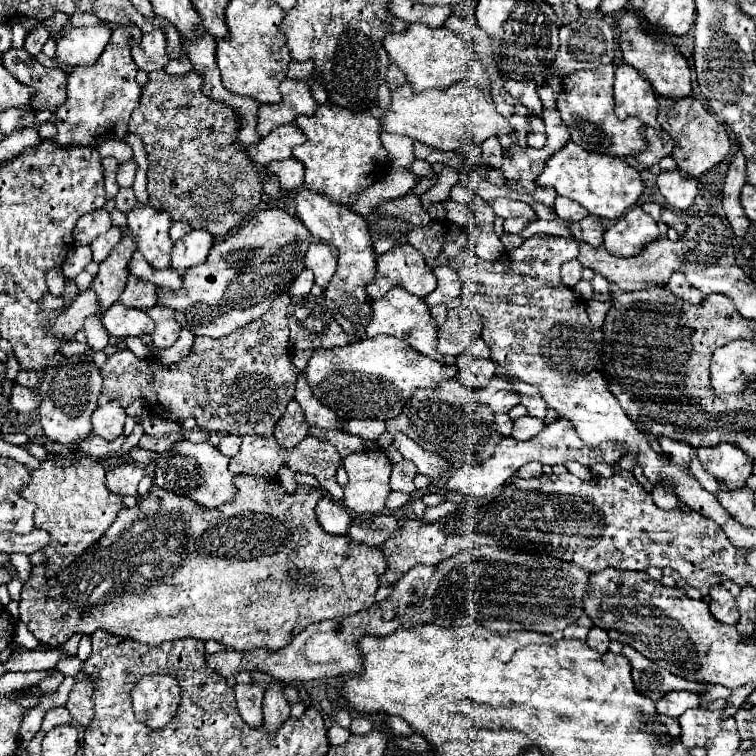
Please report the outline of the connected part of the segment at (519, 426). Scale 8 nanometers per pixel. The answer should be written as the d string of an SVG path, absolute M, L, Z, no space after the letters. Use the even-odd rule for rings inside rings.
M521 416L513 423L511 436L519 441L527 441L537 436L545 428L545 422L533 416Z

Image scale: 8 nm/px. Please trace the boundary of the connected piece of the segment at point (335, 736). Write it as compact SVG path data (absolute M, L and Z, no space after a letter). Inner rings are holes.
M333 720L333 724L331 724L331 728L327 730L327 738L329 738L329 742L331 742L333 746L337 746L337 744L345 744L349 736L351 736L351 732L345 730L345 728L341 728L339 724L335 724L335 720Z

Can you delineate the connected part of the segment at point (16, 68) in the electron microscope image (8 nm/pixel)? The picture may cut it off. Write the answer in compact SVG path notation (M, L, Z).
M11 48L3 54L5 68L21 82L35 88L33 108L55 110L65 102L67 74L61 68L45 68L33 54L25 48Z

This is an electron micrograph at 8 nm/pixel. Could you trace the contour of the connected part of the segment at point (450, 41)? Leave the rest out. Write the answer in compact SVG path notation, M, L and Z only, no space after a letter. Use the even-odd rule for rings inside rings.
M409 24L405 32L385 34L383 48L387 50L391 62L403 70L405 80L417 92L427 90L427 88L447 88L465 78L471 78L479 84L485 82L483 72L487 72L487 70L485 70L479 54L475 52L475 48L469 42L463 42L463 38L459 34L453 34L445 26L427 28L423 24Z

